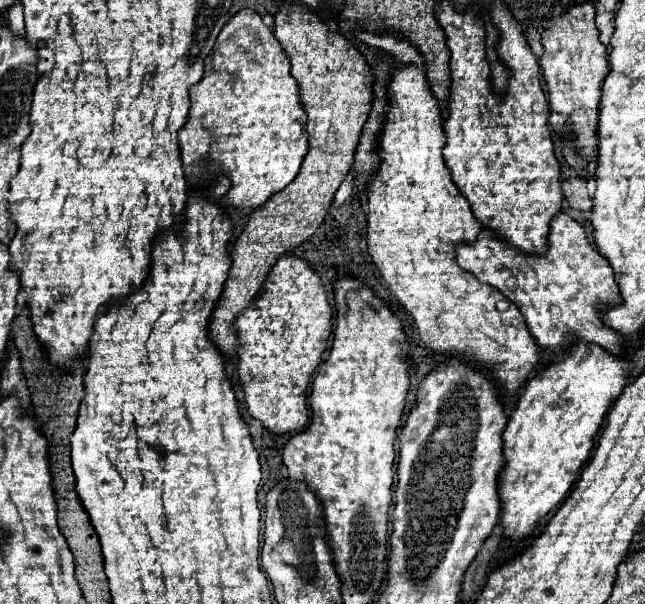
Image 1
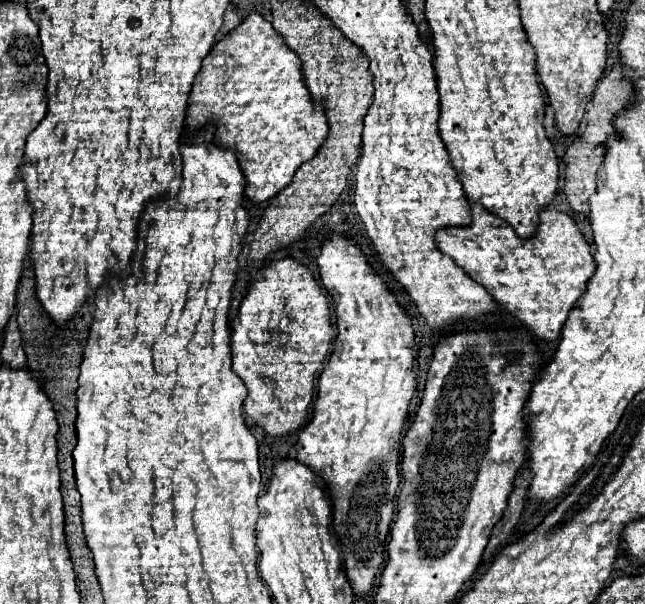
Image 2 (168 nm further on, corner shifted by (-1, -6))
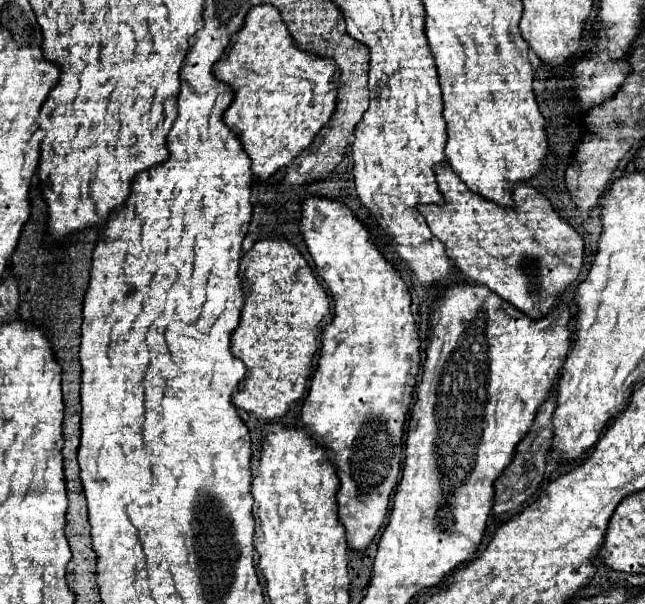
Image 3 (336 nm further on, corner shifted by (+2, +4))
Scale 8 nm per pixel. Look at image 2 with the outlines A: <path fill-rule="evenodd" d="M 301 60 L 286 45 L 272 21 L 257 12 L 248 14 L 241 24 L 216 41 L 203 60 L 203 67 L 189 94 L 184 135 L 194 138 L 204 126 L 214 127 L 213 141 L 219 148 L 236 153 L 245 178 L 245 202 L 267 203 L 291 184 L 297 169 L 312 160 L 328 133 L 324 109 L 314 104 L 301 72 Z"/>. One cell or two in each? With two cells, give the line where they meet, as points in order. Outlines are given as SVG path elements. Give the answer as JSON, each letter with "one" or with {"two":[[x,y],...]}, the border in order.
{"A":"one"}

